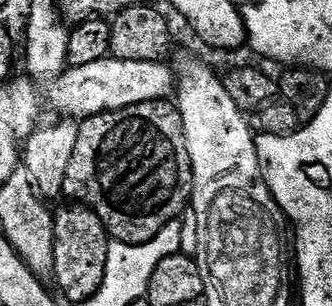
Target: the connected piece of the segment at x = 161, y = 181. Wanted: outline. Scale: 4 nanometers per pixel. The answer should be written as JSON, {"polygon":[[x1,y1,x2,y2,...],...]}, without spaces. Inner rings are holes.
{"polygon":[[163,99,160,101,149,101,148,103,140,103,139,105,129,105,123,109,117,109,111,113,101,113,95,117,85,118,78,125,78,134,76,135,76,147,72,150,72,159,68,162,68,171,64,176,64,185,62,192,66,197,70,196,71,202,84,205,91,209,93,213,100,219,100,223,106,228,107,234,113,240,123,241,125,245,143,245,153,239,153,237,164,228,169,221,177,221,183,215,182,212,187,212,188,206,191,204,192,197,188,189,188,182,191,176,186,174,186,155,188,147,186,146,185,133,182,130,181,112,177,104,171,103,169,100],[166,161,170,161,170,165,174,165,174,173,167,175]]}

